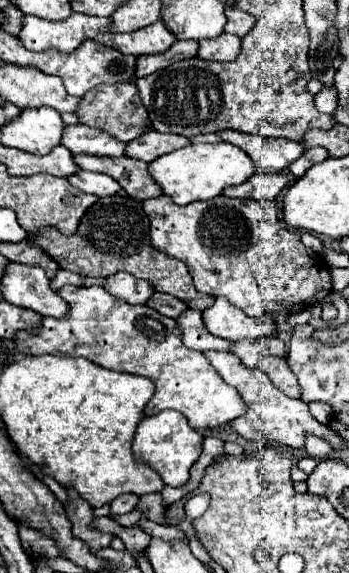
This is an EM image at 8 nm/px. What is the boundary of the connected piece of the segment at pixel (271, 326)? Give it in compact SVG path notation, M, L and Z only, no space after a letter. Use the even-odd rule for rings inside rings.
M216 298L216 302L202 312L206 328L220 338L238 342L244 338L258 340L264 336L276 336L276 322L272 316L250 318L234 308L226 298Z

